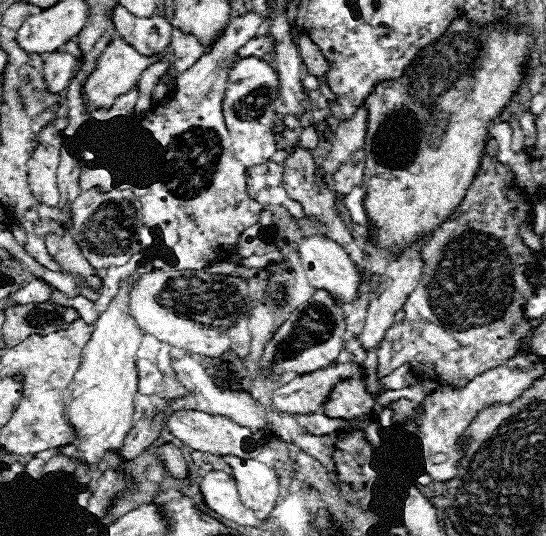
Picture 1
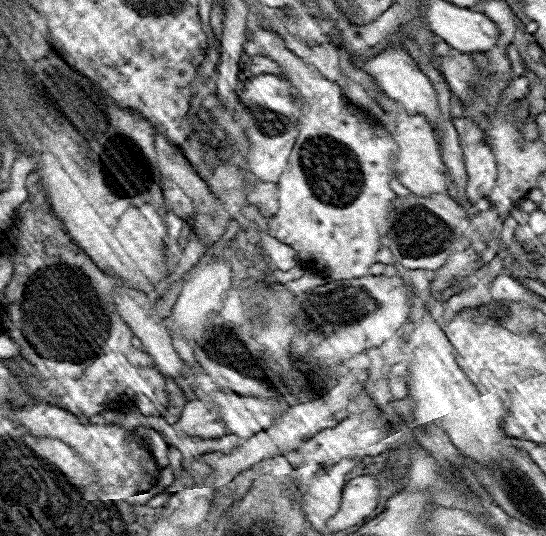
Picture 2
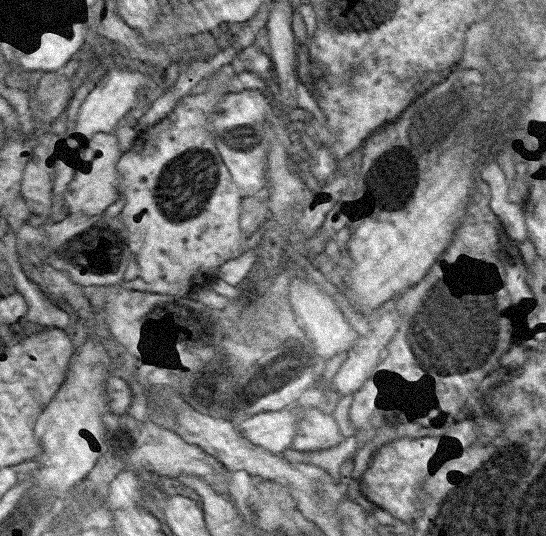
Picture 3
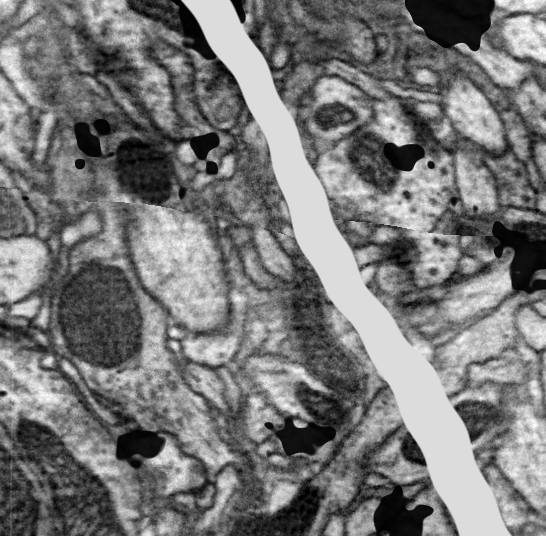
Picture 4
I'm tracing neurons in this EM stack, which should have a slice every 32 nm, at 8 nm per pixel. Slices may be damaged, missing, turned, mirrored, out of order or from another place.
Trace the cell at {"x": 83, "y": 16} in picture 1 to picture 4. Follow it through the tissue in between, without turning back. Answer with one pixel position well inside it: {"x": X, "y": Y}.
{"x": 530, "y": 38}

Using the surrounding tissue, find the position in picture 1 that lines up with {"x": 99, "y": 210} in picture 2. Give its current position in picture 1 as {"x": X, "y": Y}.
{"x": 426, "y": 179}

